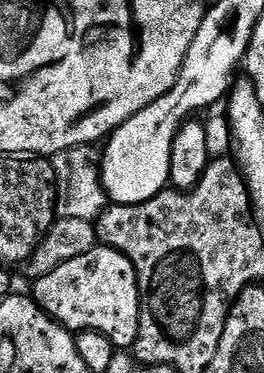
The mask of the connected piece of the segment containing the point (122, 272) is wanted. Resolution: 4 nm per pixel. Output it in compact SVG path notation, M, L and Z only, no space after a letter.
M95 246L83 254L79 254L55 266L47 274L36 277L32 281L31 299L43 309L52 320L70 332L98 332L113 344L114 349L129 350L137 340L139 332L139 314L141 313L141 295L137 285L137 271L133 263L122 252L108 246Z

